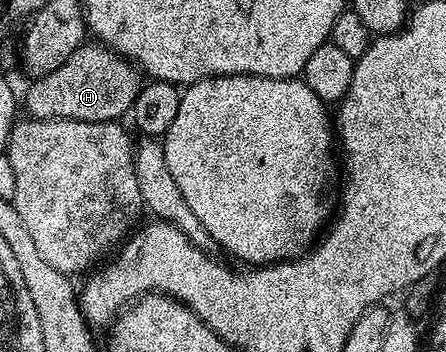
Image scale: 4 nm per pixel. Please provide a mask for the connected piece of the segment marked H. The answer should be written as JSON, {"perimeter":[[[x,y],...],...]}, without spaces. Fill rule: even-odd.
{"perimeter":[[[85,44],[75,50],[62,64],[46,76],[29,81],[28,91],[22,94],[22,106],[34,118],[69,118],[83,122],[115,122],[123,119],[131,111],[134,100],[142,85],[142,74],[127,58],[116,53],[110,46],[103,44]]]}

